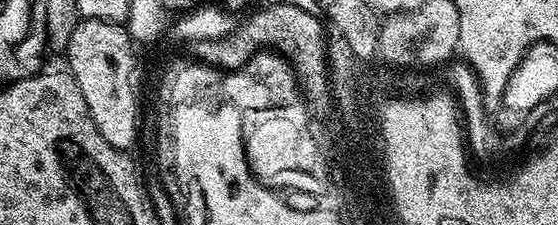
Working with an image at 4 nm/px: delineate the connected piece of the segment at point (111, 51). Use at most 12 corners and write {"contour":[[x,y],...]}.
{"contour":[[79,19],[64,53],[96,130],[138,140],[140,65],[123,25]]}

